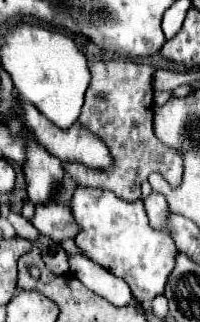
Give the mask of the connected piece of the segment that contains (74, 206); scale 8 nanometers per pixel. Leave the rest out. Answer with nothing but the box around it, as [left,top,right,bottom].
[71,186,177,306]

